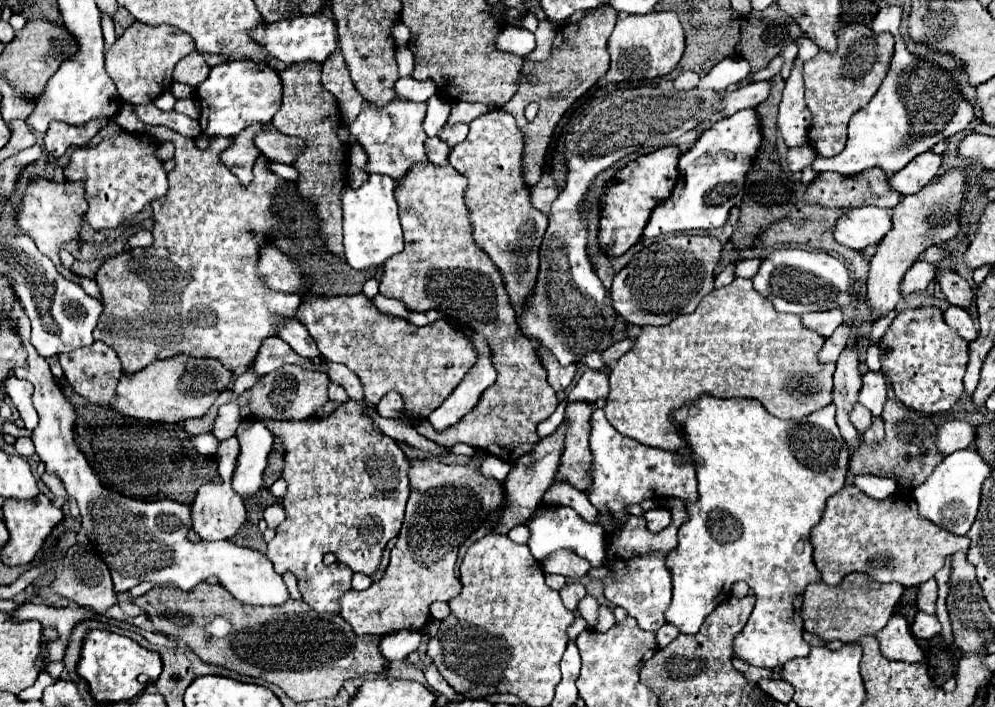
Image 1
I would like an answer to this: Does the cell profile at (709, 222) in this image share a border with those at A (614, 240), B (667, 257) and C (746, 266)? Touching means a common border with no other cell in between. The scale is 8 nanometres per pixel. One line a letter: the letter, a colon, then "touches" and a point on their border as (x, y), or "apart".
A: touches (665, 199)
B: touches (675, 234)
C: apart

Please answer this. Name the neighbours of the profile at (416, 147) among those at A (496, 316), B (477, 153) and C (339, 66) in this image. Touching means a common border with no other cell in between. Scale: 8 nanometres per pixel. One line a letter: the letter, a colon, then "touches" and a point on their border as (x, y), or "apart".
A: touches (411, 170)
B: apart
C: touches (358, 114)

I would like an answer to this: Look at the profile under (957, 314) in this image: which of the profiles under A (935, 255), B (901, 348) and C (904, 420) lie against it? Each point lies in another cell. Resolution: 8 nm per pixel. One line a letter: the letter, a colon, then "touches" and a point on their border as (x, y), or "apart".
A: apart
B: touches (954, 328)
C: apart

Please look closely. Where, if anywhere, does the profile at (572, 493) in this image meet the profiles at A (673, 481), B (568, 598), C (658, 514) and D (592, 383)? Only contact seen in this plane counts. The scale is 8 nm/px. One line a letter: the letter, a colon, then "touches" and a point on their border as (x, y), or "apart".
A: touches (592, 503)
B: apart
C: apart
D: apart

